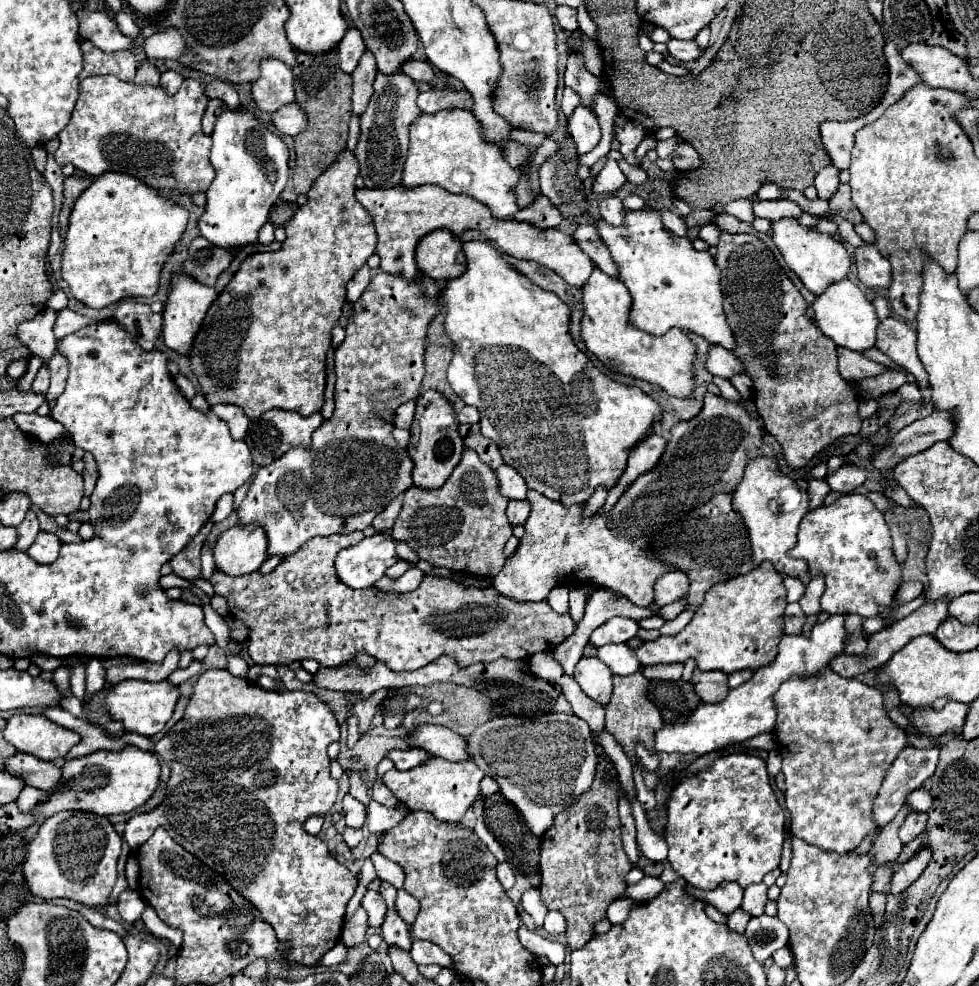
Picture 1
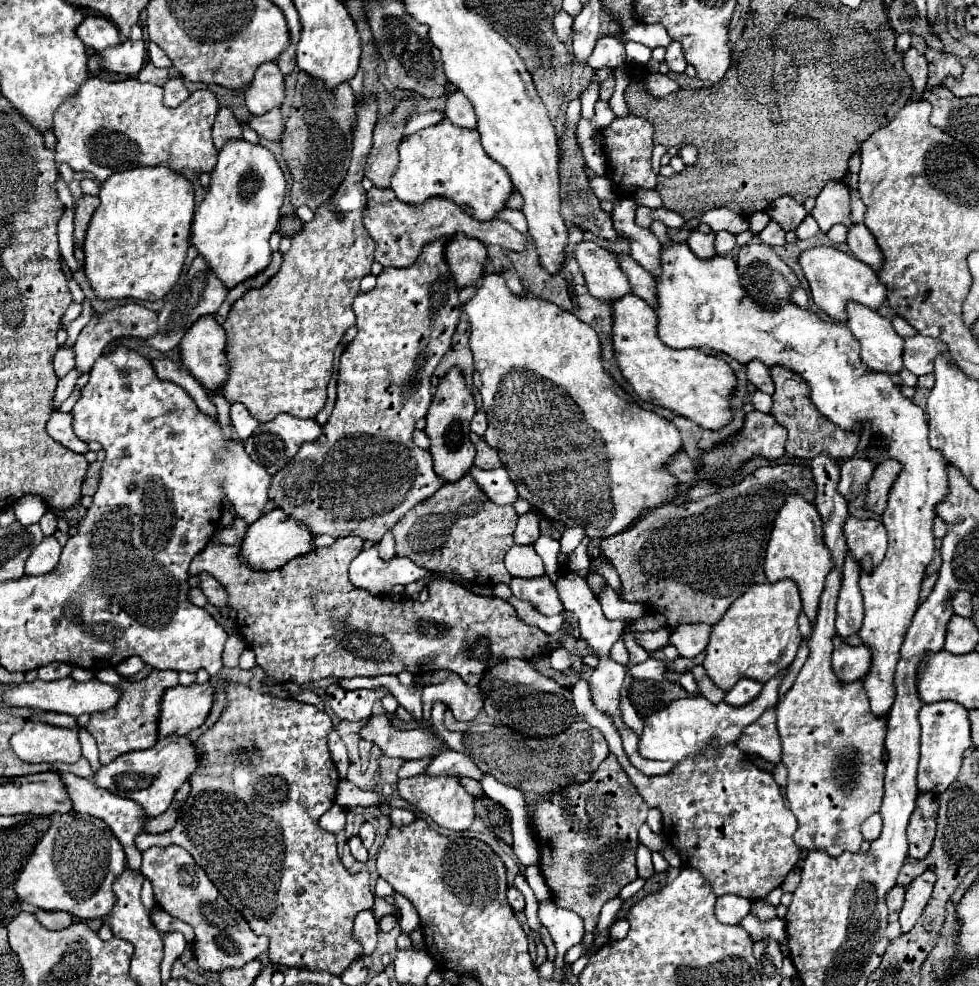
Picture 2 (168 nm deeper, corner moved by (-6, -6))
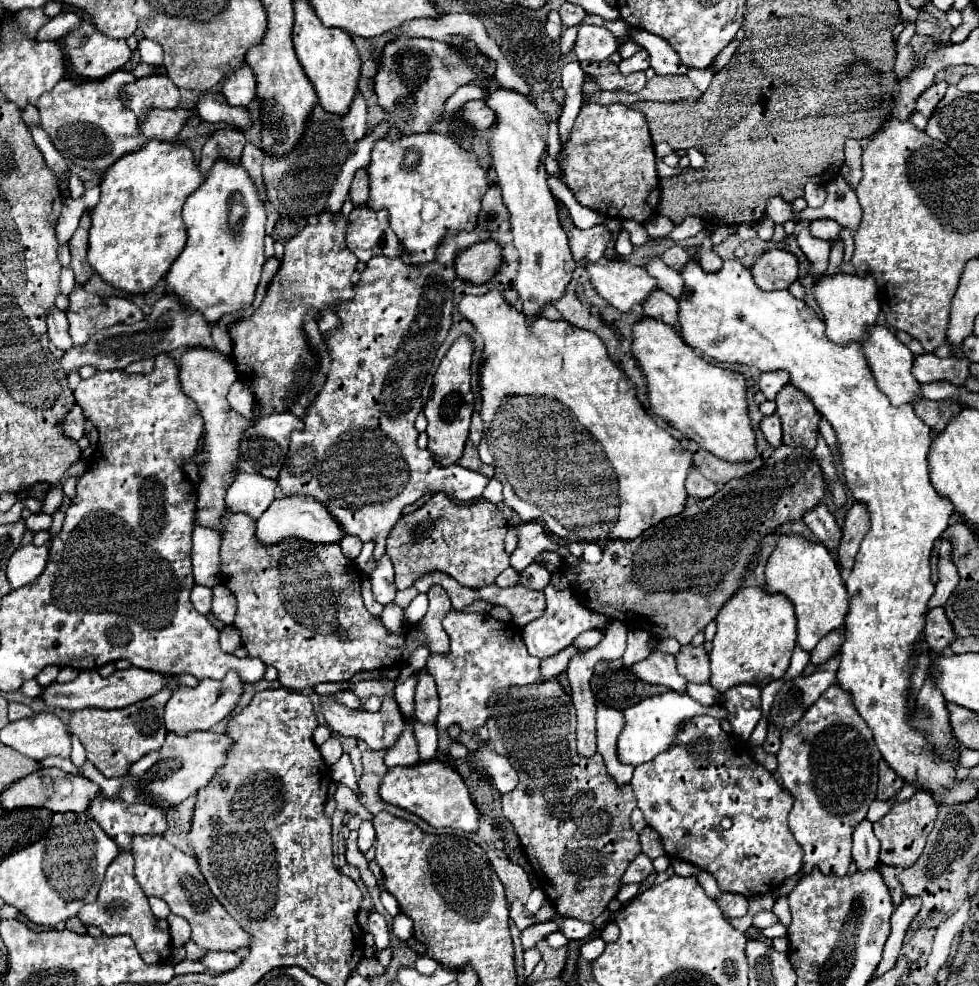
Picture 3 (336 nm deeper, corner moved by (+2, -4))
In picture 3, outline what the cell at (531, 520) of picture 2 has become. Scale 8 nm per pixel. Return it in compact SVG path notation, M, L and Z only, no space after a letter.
M535 520L529 522L521 522L513 526L517 530L517 548L511 554L511 566L521 572L523 568L527 568L541 552L557 552L567 563L572 566L579 564L578 559L573 556L565 546L559 546L557 542L553 542L543 526Z

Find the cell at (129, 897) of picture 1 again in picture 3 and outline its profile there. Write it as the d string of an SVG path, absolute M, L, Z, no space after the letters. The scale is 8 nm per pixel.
M121 852L111 862L111 866L107 868L107 874L105 874L105 880L101 884L97 900L93 904L83 906L79 910L79 918L87 926L101 928L101 932L107 936L129 934L145 964L155 964L155 962L167 960L171 954L171 936L167 932L159 932L155 928L155 916L147 904L147 898L145 898L141 886L135 880L133 856L129 852Z

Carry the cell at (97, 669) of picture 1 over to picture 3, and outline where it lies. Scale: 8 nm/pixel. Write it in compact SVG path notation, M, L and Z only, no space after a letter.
M73 736L73 752L71 752L71 760L73 760L73 764L75 766L83 766L83 762L85 762L85 748L83 748L83 744Z

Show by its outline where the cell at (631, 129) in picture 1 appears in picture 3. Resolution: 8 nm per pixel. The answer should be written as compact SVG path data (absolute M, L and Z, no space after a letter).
M585 104L573 124L569 144L561 152L559 166L565 174L565 184L573 190L577 202L601 212L603 216L645 222L657 212L659 176L655 172L655 152L653 152L649 128L645 116L641 116L641 112L635 112L625 104L609 104L609 106Z

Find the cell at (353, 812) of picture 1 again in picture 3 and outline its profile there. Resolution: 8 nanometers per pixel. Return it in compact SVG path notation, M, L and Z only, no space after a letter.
M363 822L361 828L359 828L359 842L357 842L359 850L361 850L361 852L367 852L367 850L373 846L373 842L375 842L373 824L371 824L371 822Z

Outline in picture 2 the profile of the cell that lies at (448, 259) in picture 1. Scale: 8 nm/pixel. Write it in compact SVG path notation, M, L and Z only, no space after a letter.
M455 234L445 248L445 258L459 288L475 284L485 274L487 246L465 234Z

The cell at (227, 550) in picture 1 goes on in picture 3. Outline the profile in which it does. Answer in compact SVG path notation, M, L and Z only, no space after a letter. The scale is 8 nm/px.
M307 496L273 500L273 504L257 520L257 530L255 530L255 538L259 540L259 544L267 546L267 548L277 546L277 544L281 544L283 540L289 540L289 538L305 540L305 542L319 542L319 544L335 544L343 536L345 536L345 532L337 526L337 522L327 512L327 508L321 506L313 498L307 498Z

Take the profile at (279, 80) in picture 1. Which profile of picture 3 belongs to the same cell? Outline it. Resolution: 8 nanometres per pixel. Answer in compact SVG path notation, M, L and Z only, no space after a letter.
M243 66L227 76L223 94L233 106L249 106L257 96L257 80L249 66Z

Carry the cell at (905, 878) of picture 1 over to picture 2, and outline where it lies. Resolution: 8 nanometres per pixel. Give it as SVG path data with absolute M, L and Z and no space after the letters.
M923 872L919 878L915 878L909 886L907 886L907 894L905 894L905 906L899 914L899 924L901 924L901 932L909 932L915 922L919 920L919 916L923 914L931 892L933 892L933 884L935 884L935 874L933 872Z

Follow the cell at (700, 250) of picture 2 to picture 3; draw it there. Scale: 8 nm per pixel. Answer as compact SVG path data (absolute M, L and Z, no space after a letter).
M705 238L701 244L699 244L699 250L697 250L697 256L699 256L699 264L703 270L719 270L723 260L713 252L713 244L709 238Z

